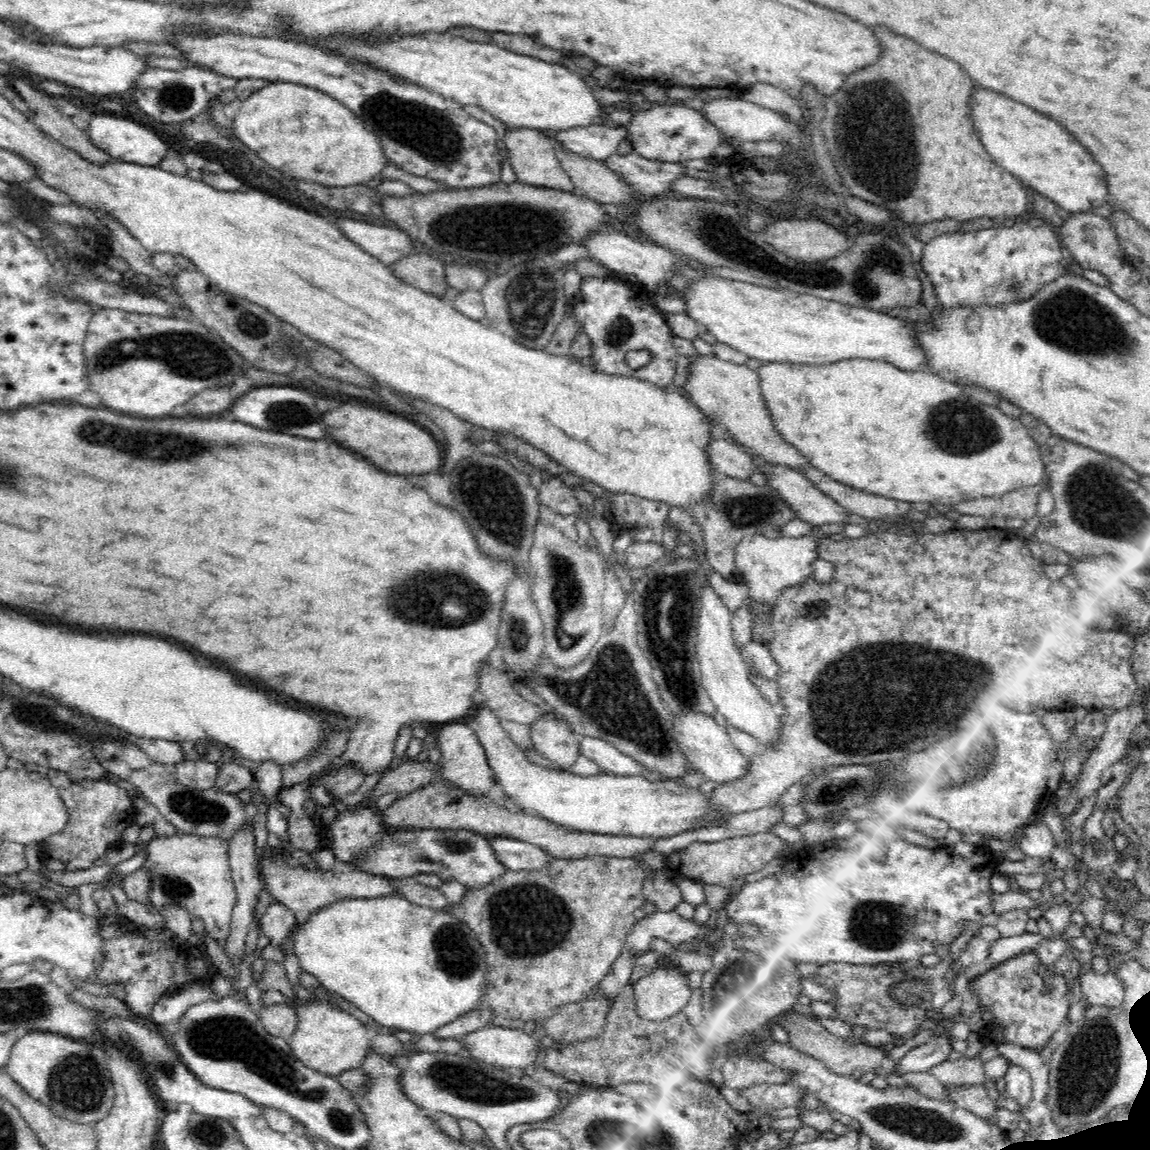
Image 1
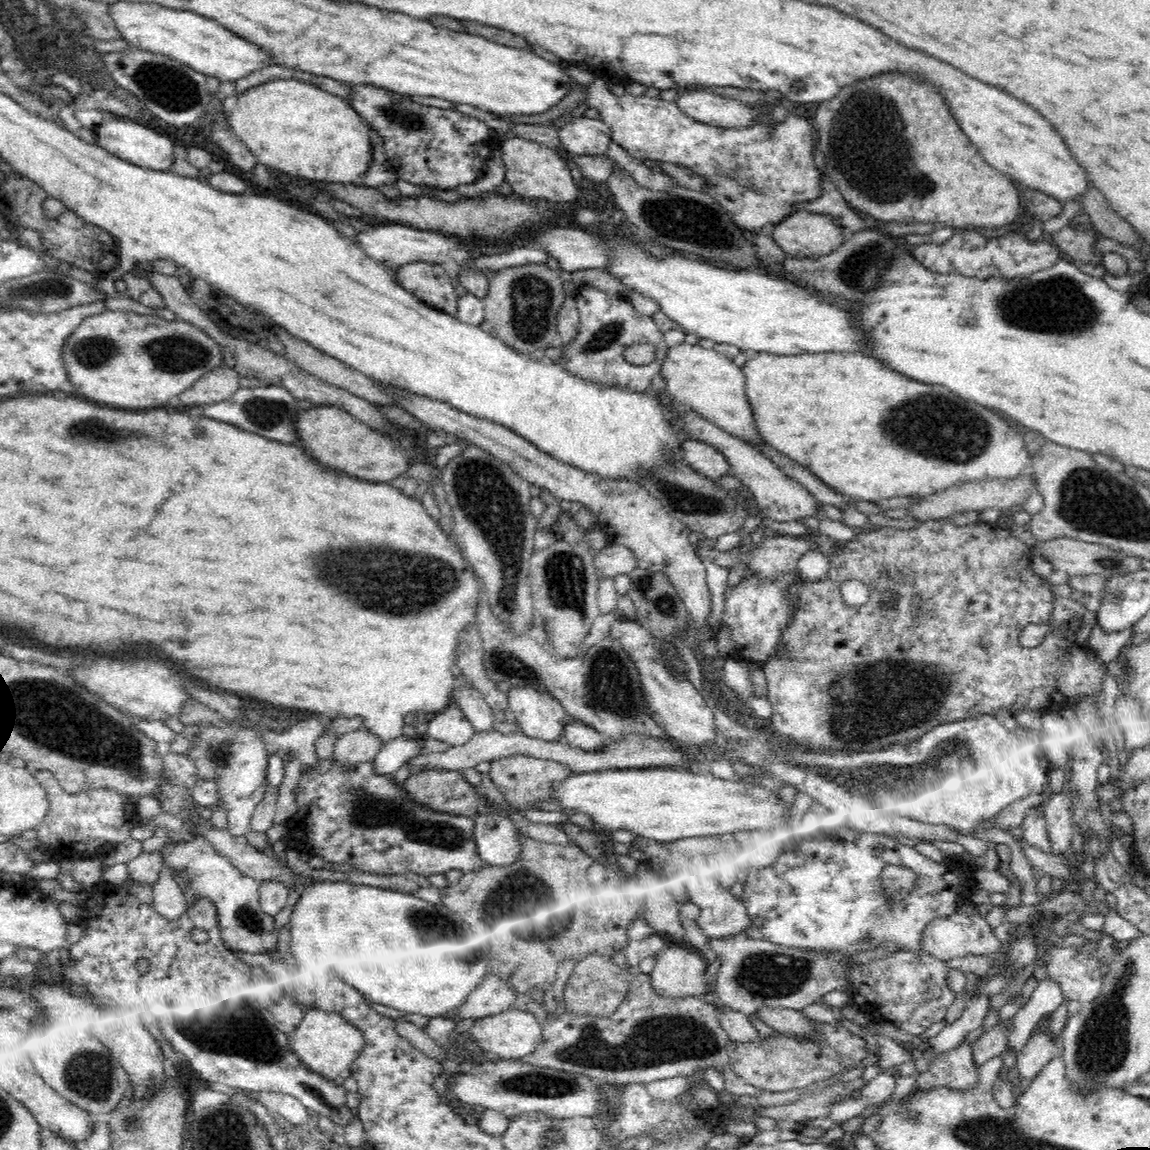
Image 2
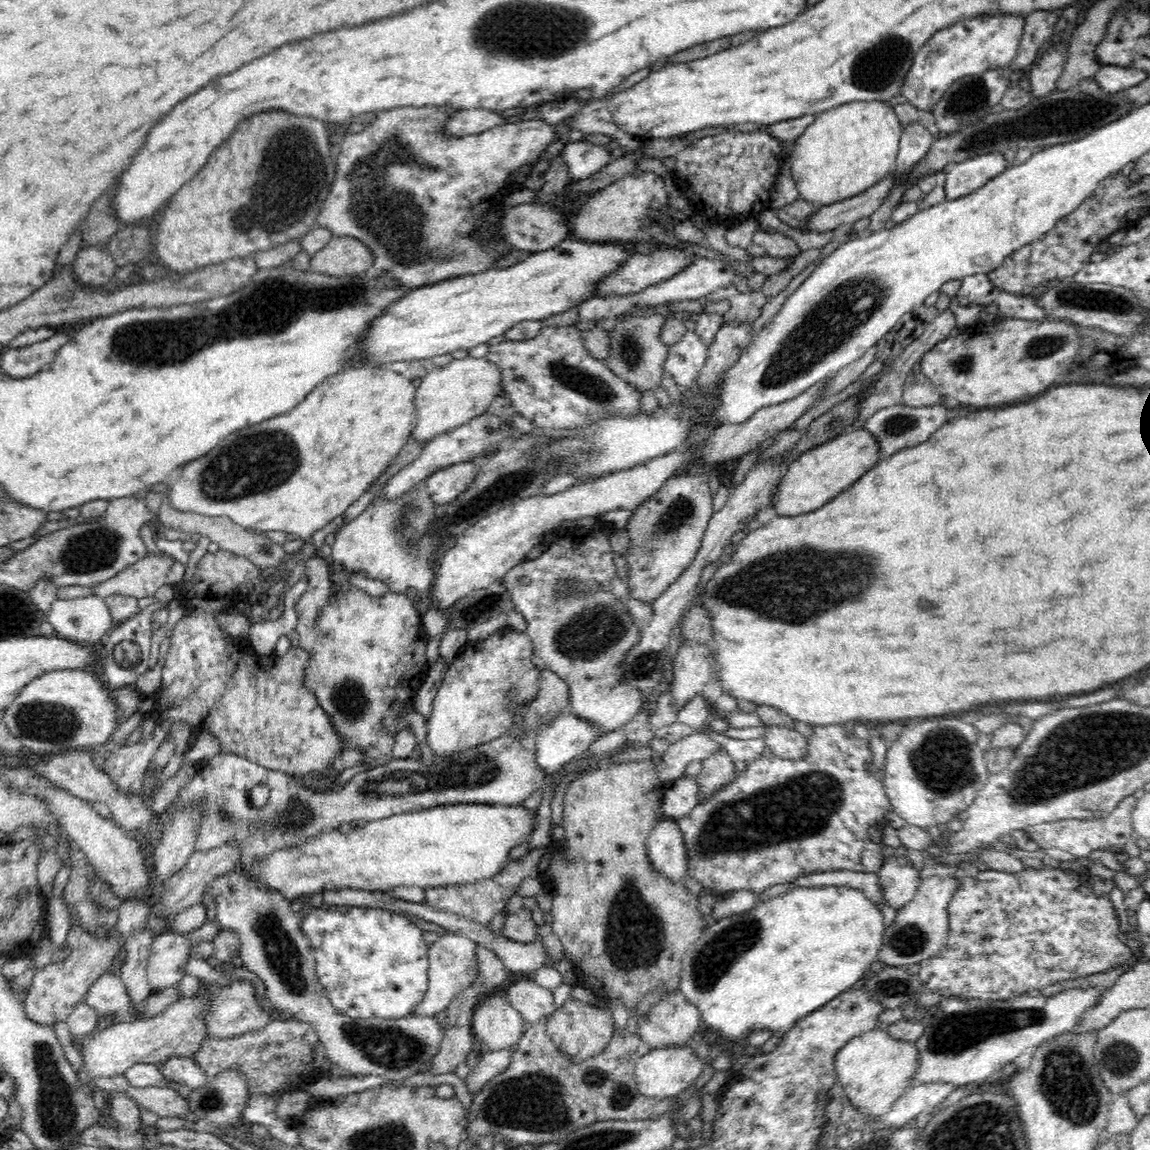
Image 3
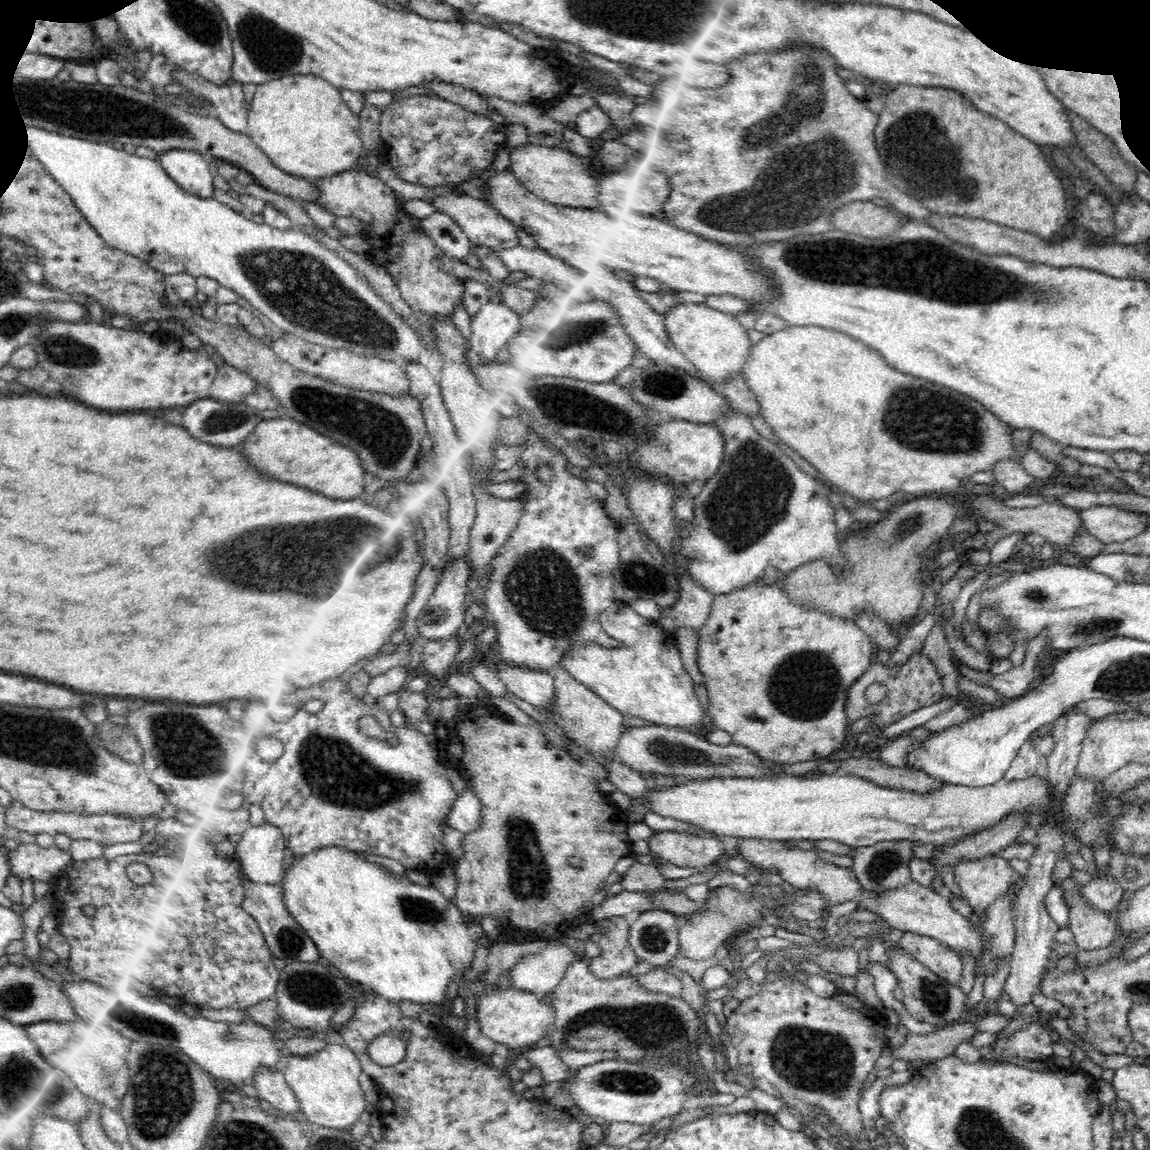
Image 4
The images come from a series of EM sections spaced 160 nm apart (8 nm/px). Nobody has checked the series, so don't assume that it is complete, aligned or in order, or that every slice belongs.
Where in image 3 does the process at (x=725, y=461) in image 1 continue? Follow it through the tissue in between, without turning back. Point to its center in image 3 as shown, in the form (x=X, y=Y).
(x=448, y=482)

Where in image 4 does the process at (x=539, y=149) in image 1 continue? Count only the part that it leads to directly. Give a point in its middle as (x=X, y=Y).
(x=553, y=174)

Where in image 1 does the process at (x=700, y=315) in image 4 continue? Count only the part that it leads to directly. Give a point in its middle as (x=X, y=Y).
(x=730, y=394)

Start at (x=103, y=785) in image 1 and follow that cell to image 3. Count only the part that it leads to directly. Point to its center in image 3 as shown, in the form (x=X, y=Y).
(x=1076, y=837)

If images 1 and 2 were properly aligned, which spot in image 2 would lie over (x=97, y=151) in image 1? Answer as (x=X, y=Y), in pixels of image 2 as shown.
(x=93, y=149)

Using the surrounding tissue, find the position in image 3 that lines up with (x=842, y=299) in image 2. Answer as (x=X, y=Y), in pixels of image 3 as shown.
(x=315, y=327)

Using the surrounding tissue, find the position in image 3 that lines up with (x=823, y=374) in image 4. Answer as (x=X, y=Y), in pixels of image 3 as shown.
(x=365, y=412)

